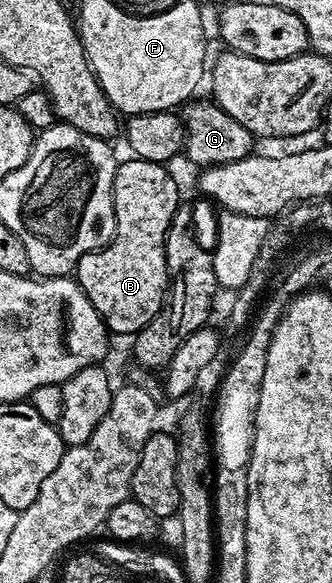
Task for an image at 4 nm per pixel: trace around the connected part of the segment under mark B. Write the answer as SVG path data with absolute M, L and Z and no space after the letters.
M128 158L125 164L124 161L117 163L112 187L116 232L105 248L86 254L76 263L74 279L86 298L90 298L94 310L98 310L98 314L104 319L109 333L121 332L122 335L131 337L142 331L166 303L166 293L170 285L164 243L168 227L176 213L176 206L182 200L179 190L176 189L176 180L168 170L163 164L135 158Z

